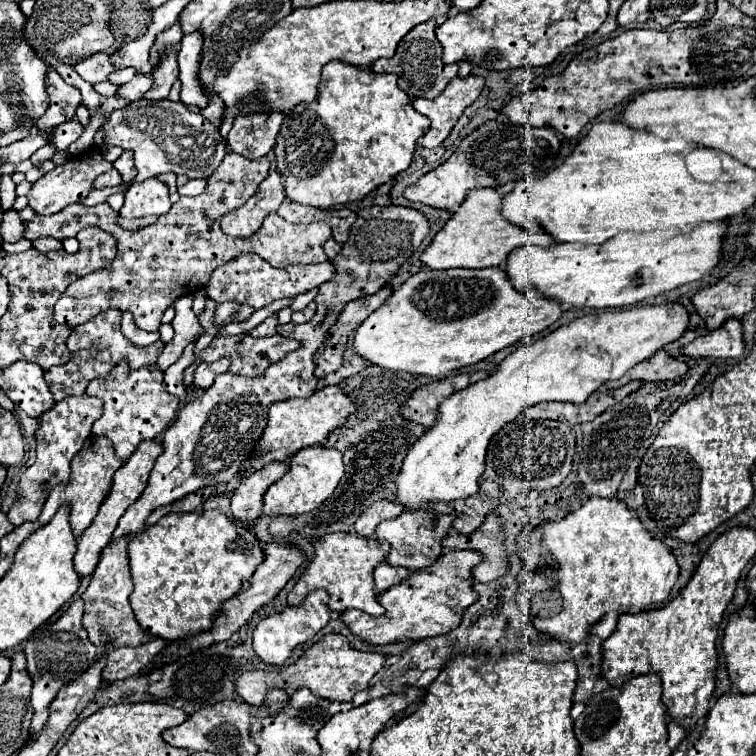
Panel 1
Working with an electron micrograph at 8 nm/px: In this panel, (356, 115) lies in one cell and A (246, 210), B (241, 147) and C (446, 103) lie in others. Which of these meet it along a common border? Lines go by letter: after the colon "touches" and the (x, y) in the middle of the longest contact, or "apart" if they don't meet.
A: touches (283, 182)
B: touches (279, 130)
C: touches (425, 116)

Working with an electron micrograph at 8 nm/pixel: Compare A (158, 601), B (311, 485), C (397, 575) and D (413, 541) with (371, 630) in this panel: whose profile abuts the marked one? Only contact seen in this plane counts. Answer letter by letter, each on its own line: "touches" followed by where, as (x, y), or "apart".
A: apart
B: apart
C: touches (395, 585)
D: touches (428, 566)

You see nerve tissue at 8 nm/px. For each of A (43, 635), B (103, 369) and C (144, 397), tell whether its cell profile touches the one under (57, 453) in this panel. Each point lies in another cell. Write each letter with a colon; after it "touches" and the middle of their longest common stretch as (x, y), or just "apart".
A: apart
B: touches (70, 396)
C: touches (102, 408)

